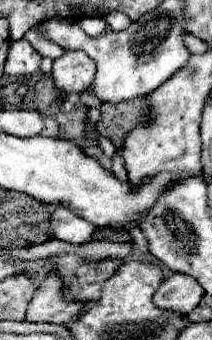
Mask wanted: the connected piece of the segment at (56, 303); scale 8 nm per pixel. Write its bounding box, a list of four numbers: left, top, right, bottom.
[24,272,84,324]

